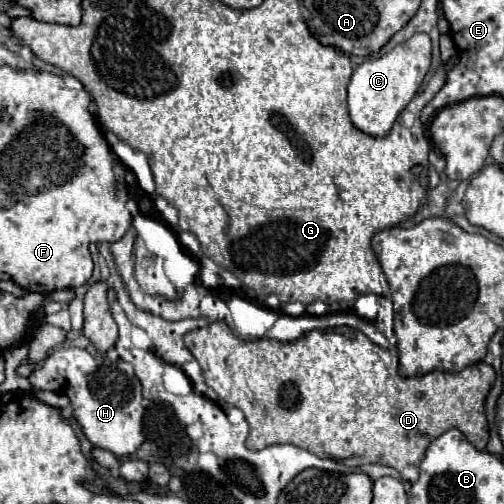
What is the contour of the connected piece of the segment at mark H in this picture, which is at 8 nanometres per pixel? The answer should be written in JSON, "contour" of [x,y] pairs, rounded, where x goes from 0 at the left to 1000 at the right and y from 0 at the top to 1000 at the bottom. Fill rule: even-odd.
{"contour":[[[125,688],[101,696],[89,716],[58,744],[69,772],[125,780],[137,788],[149,835],[161,843],[169,867],[200,891],[232,907],[260,903],[288,875],[282,855],[280,760],[264,728],[248,716],[216,716],[212,704],[181,704],[161,688]]]}

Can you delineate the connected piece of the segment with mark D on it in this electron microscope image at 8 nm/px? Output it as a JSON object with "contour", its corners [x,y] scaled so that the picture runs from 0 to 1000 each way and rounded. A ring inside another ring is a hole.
{"contour":[[[427,637],[371,661],[363,673],[371,692],[395,716],[407,760],[442,796],[486,819],[498,847],[490,867],[494,891],[526,891],[542,879],[577,879],[625,899],[629,907],[657,907],[673,915],[708,911],[708,923],[772,923],[788,931],[800,950],[819,958],[831,946],[831,919],[839,915],[843,891],[887,851],[907,847],[950,895],[966,883],[970,859],[958,800],[982,756],[982,736],[974,724],[942,720],[907,744],[855,736],[831,748],[796,748],[788,736],[788,708],[720,669],[712,657],[696,657],[688,665],[613,657],[577,681],[558,681],[550,673],[478,677],[442,637]]]}

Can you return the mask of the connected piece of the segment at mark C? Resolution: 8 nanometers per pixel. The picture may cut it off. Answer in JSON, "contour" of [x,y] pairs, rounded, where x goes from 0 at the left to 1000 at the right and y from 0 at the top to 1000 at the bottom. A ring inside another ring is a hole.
{"contour":[[[843,65],[819,69],[815,77],[788,89],[752,117],[720,121],[700,141],[700,153],[688,173],[692,228],[700,248],[736,272],[764,272],[776,260],[792,224],[827,188],[831,169],[839,165],[851,141],[851,129],[855,129],[855,77]]]}

